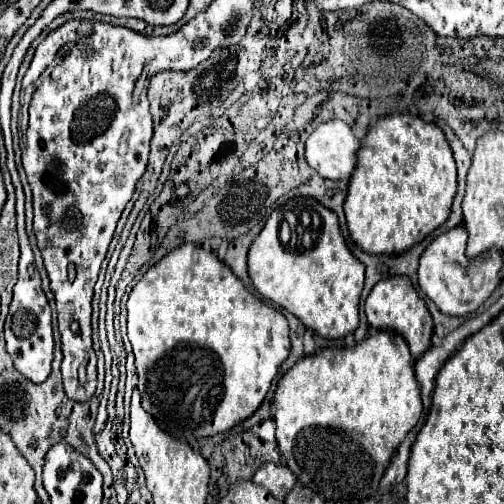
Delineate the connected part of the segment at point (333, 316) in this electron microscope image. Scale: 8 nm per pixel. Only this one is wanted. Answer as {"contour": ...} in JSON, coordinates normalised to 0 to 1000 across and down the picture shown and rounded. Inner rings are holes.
{"contour":[[[579,391],[540,419],[492,498],[492,542],[524,593],[587,625],[627,665],[679,673],[706,657],[722,526],[690,498],[667,423],[631,399]]]}

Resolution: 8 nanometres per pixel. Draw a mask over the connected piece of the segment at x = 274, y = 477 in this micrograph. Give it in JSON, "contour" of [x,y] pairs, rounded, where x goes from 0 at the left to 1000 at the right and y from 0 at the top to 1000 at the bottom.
{"contour":[[[532,919],[532,923],[520,923],[504,938],[504,950],[500,954],[508,962],[532,970],[552,994],[563,994],[567,982],[579,974],[583,958],[587,958],[587,946],[583,946],[583,938],[567,923]]]}

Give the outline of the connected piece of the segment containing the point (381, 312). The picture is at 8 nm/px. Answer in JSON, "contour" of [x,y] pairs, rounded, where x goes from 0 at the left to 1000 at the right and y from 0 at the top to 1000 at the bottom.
{"contour":[[[774,550],[746,562],[726,593],[726,629],[738,653],[778,653],[802,665],[821,712],[829,712],[853,688],[857,629],[849,621],[845,601],[833,593],[825,573],[810,558],[810,550]]]}

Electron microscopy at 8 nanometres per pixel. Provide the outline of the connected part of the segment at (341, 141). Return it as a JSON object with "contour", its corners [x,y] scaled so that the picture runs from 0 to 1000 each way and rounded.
{"contour":[[[687,240],[639,244],[607,280],[607,319],[643,355],[690,355],[706,327],[714,276]]]}

